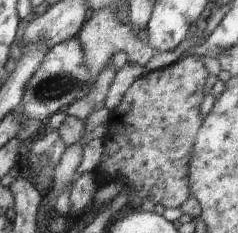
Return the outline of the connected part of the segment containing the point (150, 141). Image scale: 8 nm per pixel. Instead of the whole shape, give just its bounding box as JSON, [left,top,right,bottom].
[93,56,209,212]

